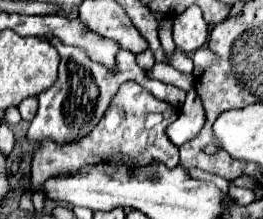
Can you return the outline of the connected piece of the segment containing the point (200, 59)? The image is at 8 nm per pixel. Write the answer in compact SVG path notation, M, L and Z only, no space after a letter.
M200 47L196 53L194 53L194 65L196 67L202 67L202 69L206 69L216 57L214 57L214 53L210 53L210 49L206 49L206 47Z

